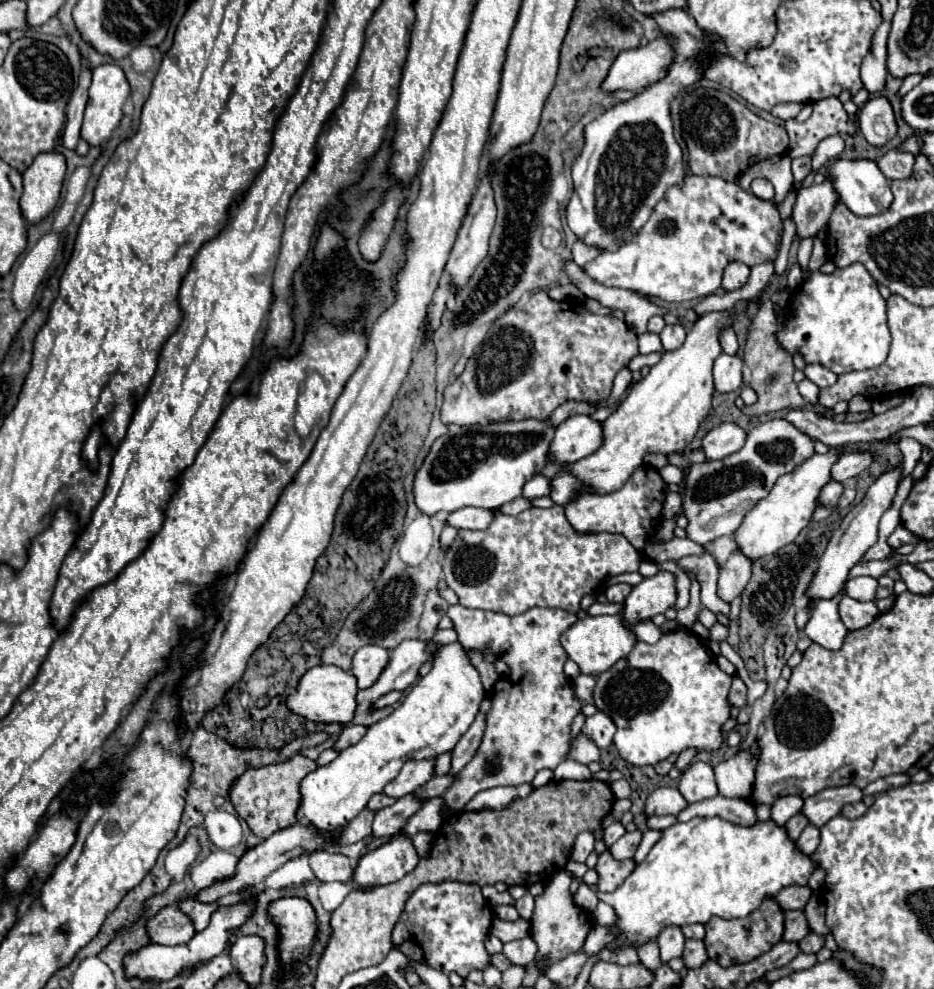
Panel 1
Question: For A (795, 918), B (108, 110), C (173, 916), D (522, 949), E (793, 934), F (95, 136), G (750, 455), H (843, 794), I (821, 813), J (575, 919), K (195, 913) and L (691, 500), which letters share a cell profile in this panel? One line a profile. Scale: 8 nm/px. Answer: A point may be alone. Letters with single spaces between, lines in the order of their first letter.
A E
B F
C
D
G L
H I
J
K

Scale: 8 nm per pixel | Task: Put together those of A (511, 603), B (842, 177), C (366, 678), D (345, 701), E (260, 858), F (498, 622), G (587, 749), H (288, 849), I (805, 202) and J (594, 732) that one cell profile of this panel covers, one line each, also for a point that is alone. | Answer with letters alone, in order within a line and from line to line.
A
B
C
D
E H
F
G
I
J

